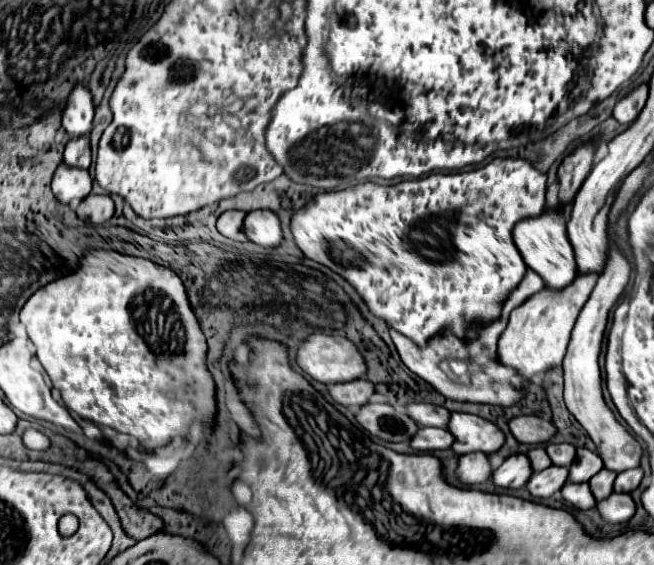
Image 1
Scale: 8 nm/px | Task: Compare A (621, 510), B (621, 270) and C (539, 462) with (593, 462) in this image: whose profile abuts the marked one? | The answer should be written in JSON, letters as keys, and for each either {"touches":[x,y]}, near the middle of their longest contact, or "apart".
{"A":"apart","B":{"touches":[601,459]},"C":"apart"}

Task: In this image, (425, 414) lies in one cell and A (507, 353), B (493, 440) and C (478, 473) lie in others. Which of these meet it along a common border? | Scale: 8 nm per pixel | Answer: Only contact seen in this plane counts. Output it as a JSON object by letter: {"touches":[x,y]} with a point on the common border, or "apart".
{"A":"apart","B":{"touches":[448,419]},"C":"apart"}

